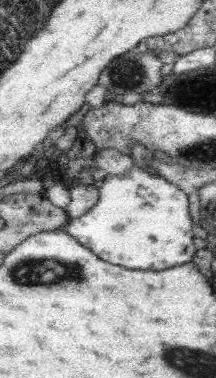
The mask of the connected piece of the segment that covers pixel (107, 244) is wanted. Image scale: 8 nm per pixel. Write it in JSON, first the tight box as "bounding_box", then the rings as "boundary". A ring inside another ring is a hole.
{"bounding_box":[62,165,197,270],"boundary":[[[133,165],[126,174],[107,174],[96,205],[82,217],[69,218],[62,230],[110,264],[136,270],[166,270],[192,262],[197,251],[193,223],[183,190],[157,173]]]}

